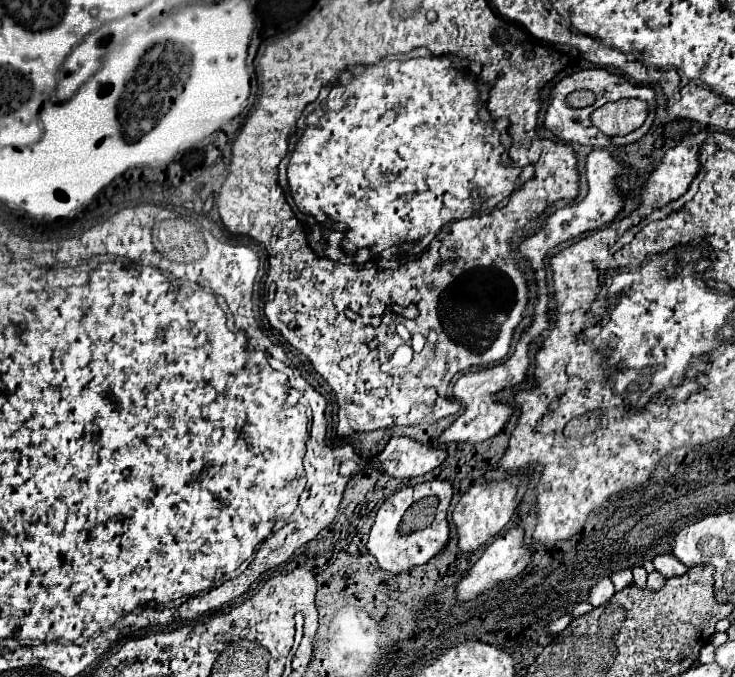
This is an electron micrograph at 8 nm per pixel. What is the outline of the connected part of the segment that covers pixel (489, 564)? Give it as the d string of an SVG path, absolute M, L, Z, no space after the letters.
M509 529L505 535L497 537L481 555L481 559L463 575L463 579L457 583L457 591L455 591L455 601L457 603L465 603L471 599L477 599L481 593L491 591L493 587L511 581L513 577L517 577L529 563L531 553L523 547L523 531L521 529Z

